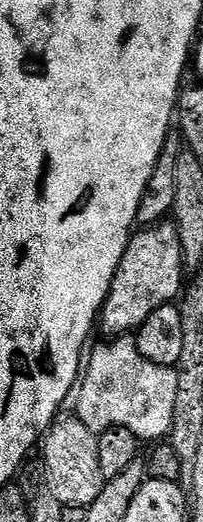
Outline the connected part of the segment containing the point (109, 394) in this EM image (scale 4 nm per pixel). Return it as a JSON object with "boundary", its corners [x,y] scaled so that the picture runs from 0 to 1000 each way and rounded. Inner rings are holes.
{"boundary":[[[567,646],[542,653],[507,653],[488,667],[448,680],[448,690],[424,690],[419,709],[399,718],[399,732],[379,741],[379,759],[389,757],[389,787],[379,799],[404,807],[443,826],[493,828],[532,826],[562,818],[611,818],[655,828],[690,845],[724,845],[724,841],[764,841],[744,845],[803,845],[842,831],[842,808],[852,807],[852,776],[872,768],[872,715],[857,703],[798,703],[793,699],[754,699],[754,692],[714,692],[714,684],[695,684],[695,676],[675,669],[660,648],[645,646]]]}

